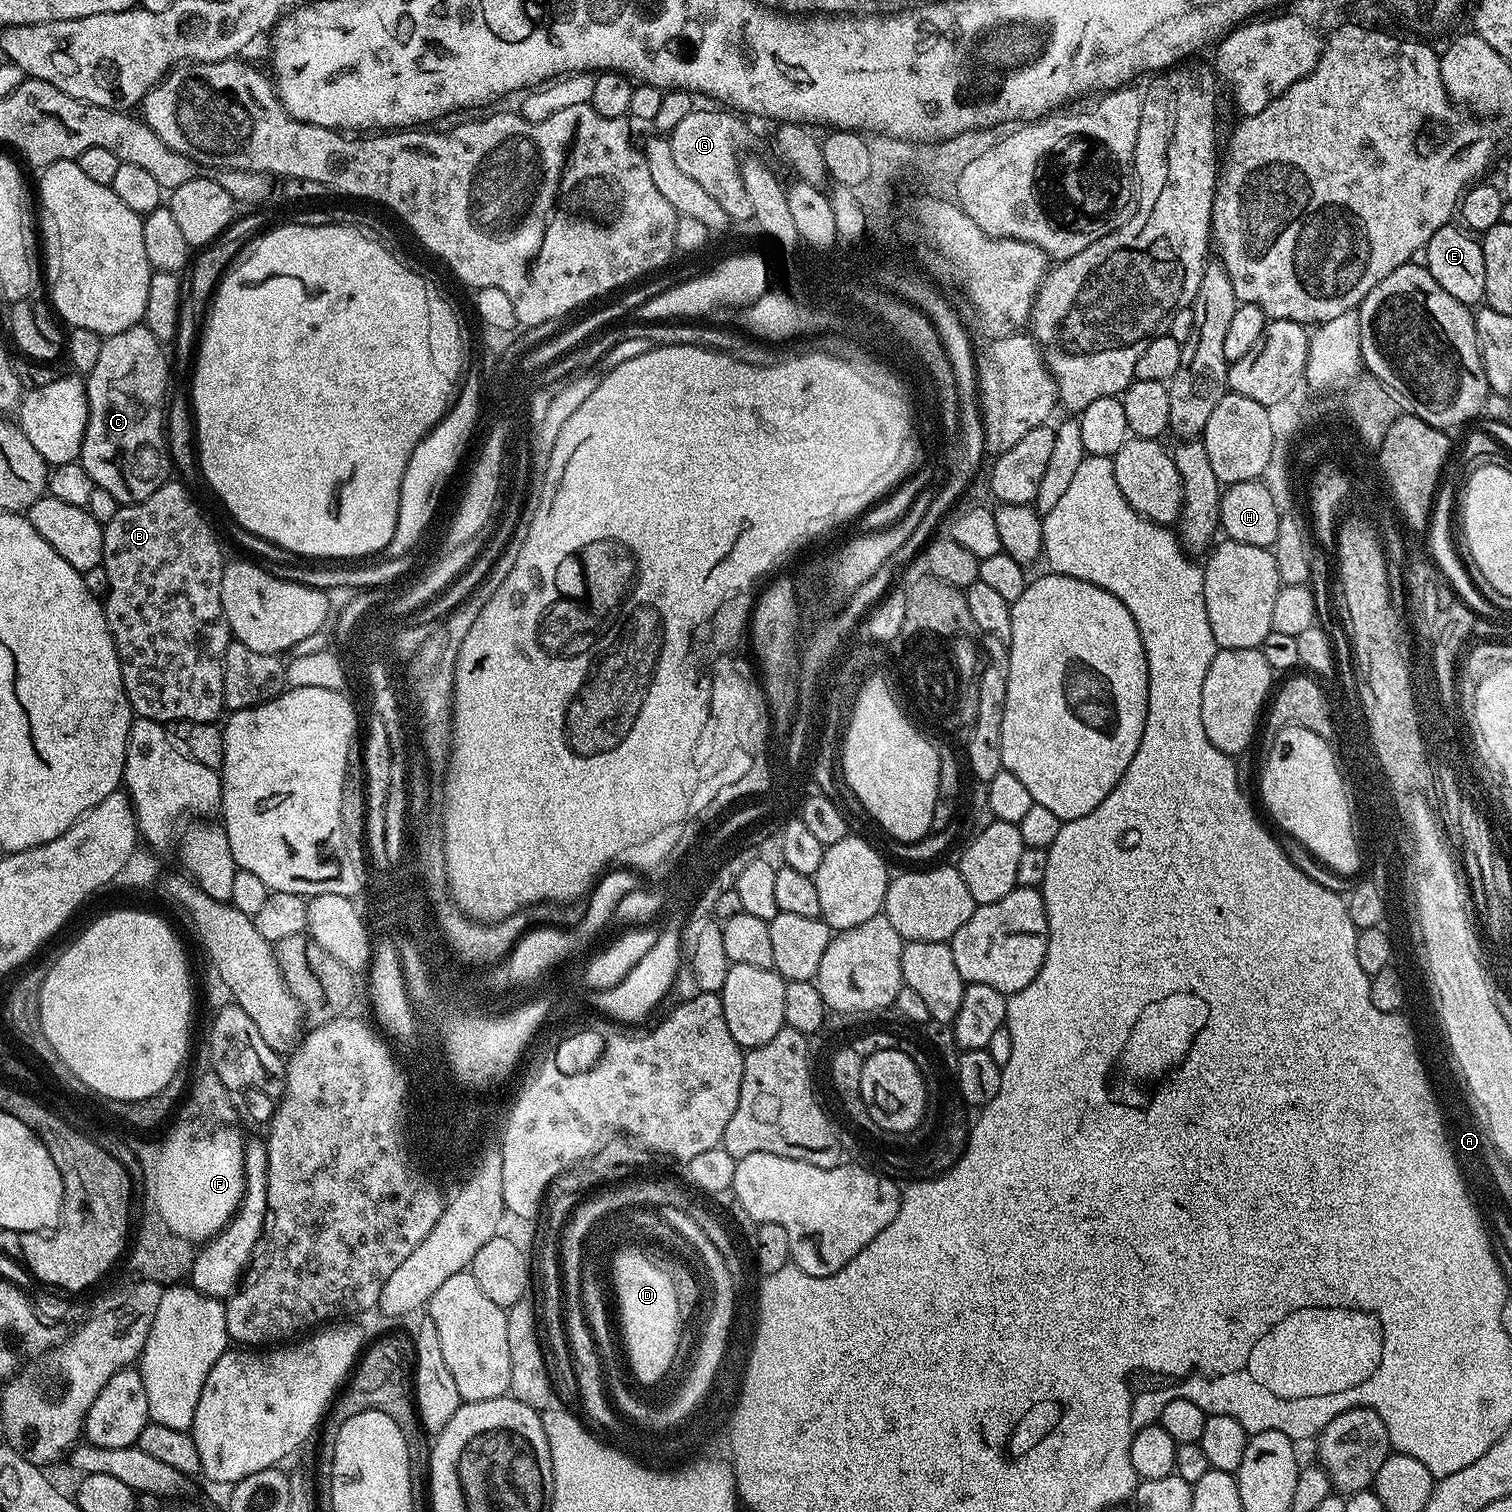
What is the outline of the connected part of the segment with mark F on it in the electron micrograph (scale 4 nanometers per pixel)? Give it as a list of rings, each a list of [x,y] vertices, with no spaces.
[[[206,1070],[189,1087],[181,1105],[181,1112],[170,1132],[162,1140],[144,1142],[136,1150],[138,1164],[148,1164],[140,1172],[142,1182],[150,1182],[152,1196],[164,1212],[168,1224],[184,1236],[203,1236],[210,1240],[235,1215],[244,1198],[244,1145],[245,1139],[236,1126],[236,1110],[231,1091],[216,1072]]]

